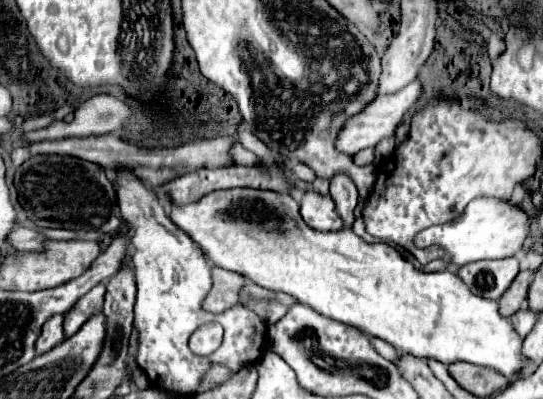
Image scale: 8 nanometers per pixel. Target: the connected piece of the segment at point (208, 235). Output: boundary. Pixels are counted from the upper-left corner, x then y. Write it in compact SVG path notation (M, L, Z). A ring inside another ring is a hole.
M251 188L219 190L205 194L187 206L169 204L169 218L175 222L175 226L183 228L183 232L197 246L201 246L203 254L207 254L207 260L211 260L215 266L237 272L269 290L291 294L301 304L311 306L331 320L355 326L367 336L377 336L389 342L401 354L435 358L443 364L465 360L477 366L495 368L507 378L525 366L525 358L521 354L523 338L515 334L511 322L499 314L497 302L471 294L467 284L449 270L417 270L409 260L401 258L393 246L383 242L367 244L347 226L337 232L317 232L309 228L299 214L299 202L295 202L285 192Z

